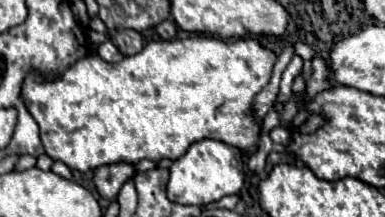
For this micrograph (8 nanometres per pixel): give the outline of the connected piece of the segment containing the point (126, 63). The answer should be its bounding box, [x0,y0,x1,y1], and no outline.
[21,36,277,172]

